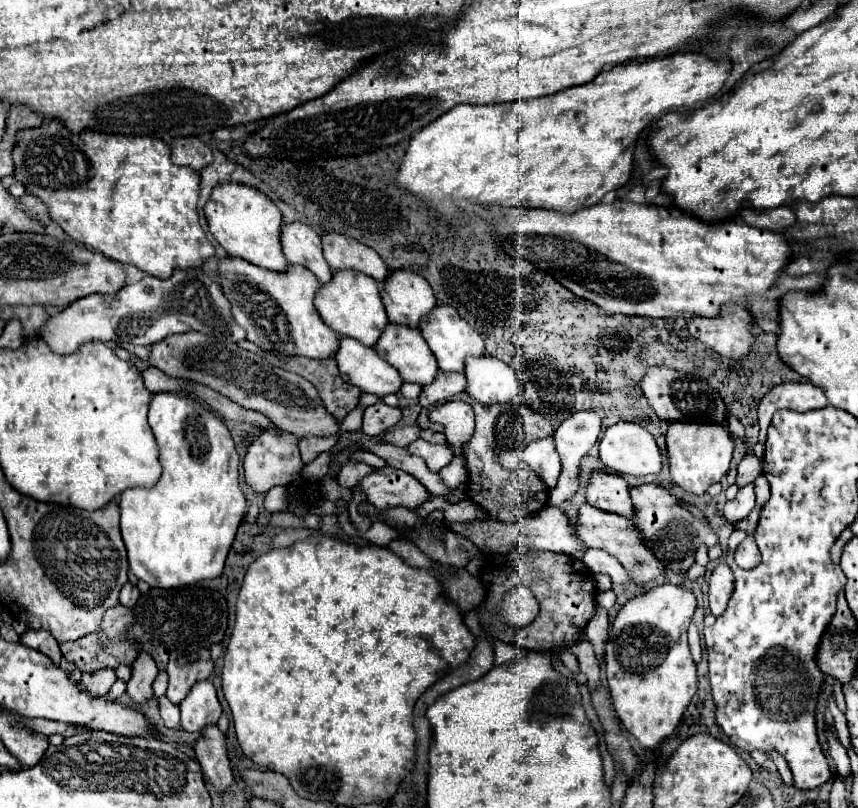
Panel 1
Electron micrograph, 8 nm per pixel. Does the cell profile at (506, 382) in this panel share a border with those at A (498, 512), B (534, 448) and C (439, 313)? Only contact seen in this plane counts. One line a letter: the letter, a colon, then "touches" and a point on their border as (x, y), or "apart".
A: touches (485, 404)
B: apart
C: touches (470, 355)

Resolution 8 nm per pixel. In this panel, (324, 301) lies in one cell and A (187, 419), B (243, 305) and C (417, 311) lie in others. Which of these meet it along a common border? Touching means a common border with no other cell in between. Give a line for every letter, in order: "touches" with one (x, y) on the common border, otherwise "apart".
A: apart
B: touches (320, 315)
C: touches (382, 303)

